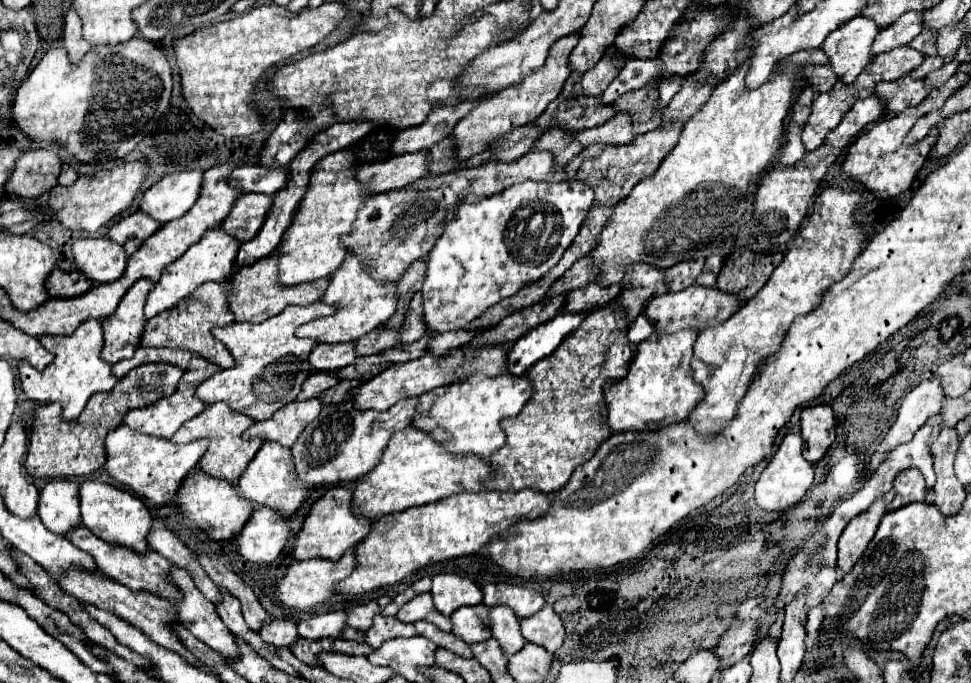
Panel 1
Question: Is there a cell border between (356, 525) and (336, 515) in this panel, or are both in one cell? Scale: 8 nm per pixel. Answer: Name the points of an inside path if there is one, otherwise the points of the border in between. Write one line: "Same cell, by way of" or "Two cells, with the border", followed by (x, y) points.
Same cell, by way of (346, 521)

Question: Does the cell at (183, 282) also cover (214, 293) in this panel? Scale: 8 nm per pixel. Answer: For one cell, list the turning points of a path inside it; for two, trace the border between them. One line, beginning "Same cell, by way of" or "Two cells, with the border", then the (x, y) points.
Two cells, with the border (172, 308), (187, 296), (191, 296), (197, 288), (200, 288), (204, 283), (208, 283), (208, 281), (221, 283), (229, 280)

